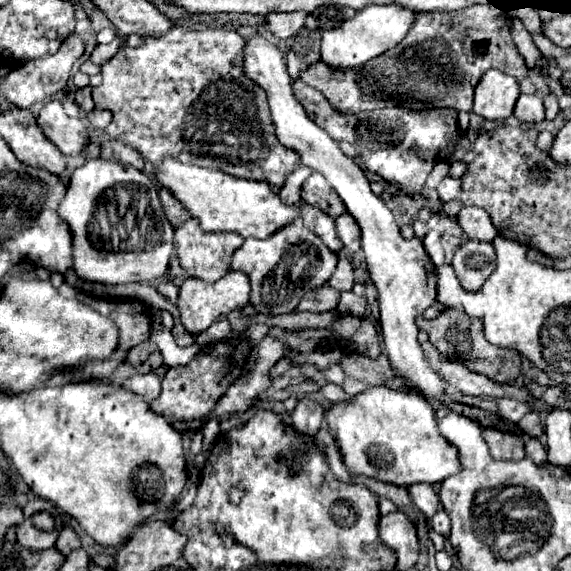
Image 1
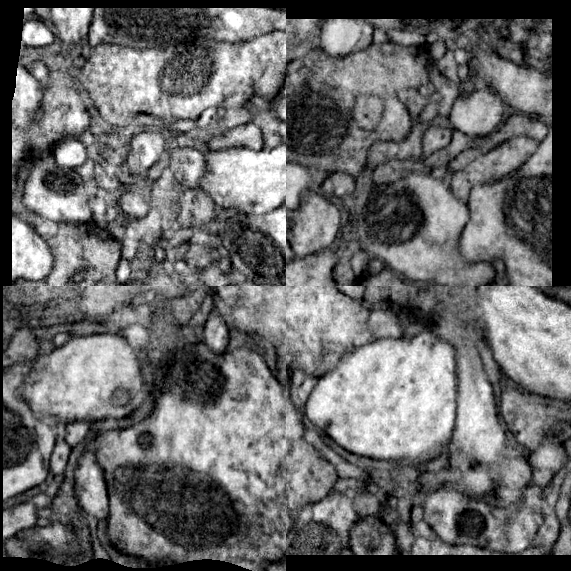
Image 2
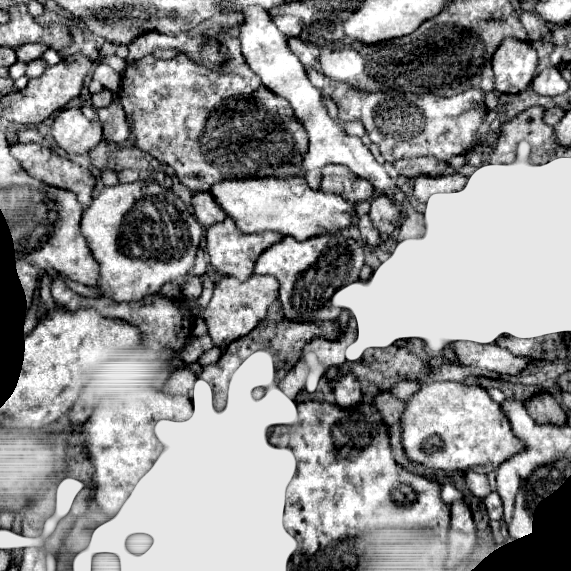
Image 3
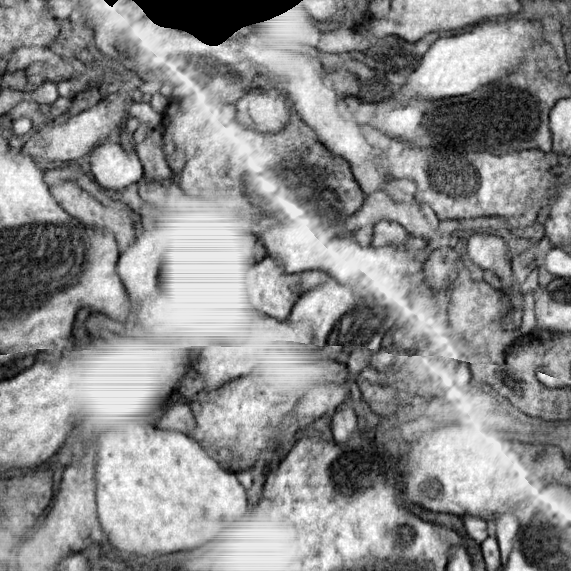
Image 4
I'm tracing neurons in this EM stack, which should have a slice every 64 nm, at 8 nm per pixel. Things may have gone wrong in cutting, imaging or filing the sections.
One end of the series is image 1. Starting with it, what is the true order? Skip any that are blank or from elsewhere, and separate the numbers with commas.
1, 3, 4, 2

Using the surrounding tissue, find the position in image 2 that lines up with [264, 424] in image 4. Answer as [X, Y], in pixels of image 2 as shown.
[294, 326]

